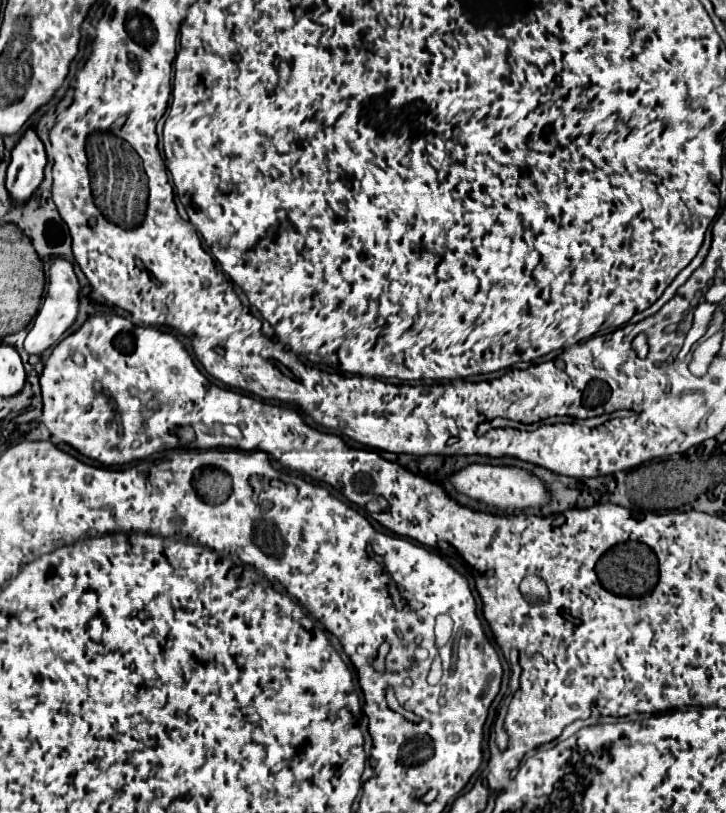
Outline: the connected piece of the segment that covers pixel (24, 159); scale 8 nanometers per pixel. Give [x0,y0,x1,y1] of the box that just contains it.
[6,129,46,205]

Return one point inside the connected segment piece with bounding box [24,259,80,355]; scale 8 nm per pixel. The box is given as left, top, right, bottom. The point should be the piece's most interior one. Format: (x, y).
(59, 309)

